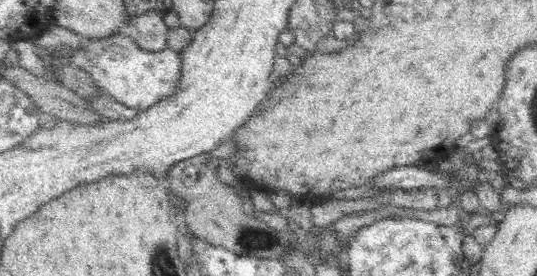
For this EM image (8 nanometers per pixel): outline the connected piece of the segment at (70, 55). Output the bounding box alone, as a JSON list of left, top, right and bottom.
[58,32,182,112]

